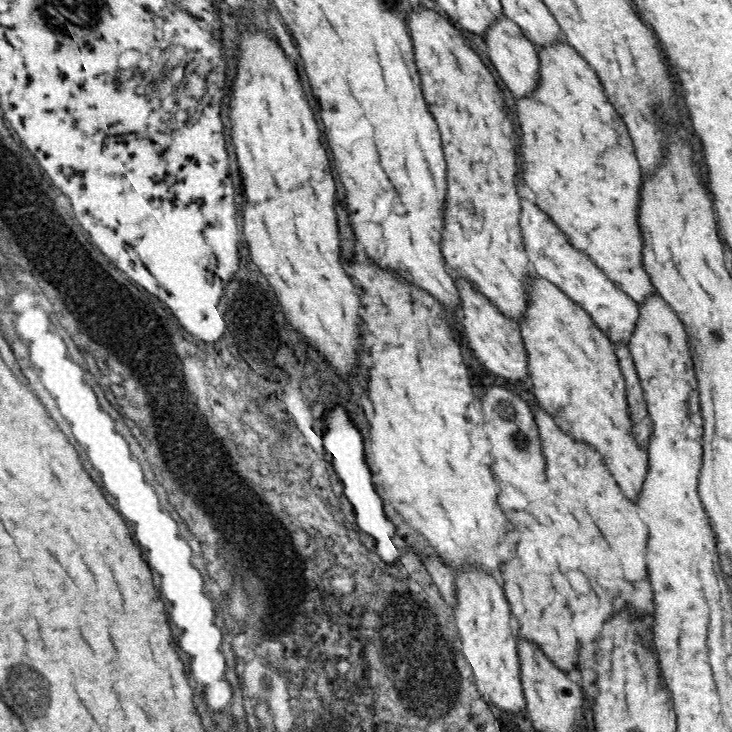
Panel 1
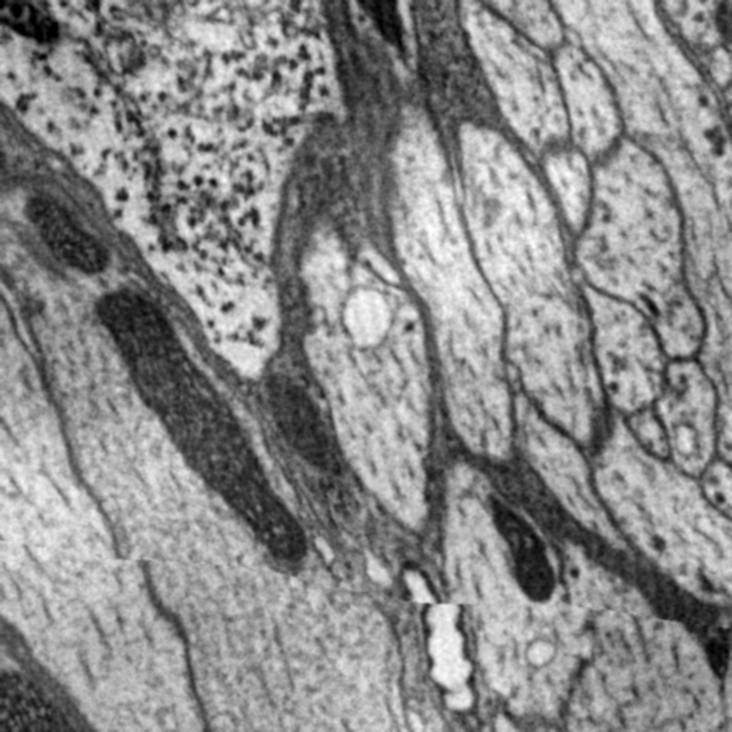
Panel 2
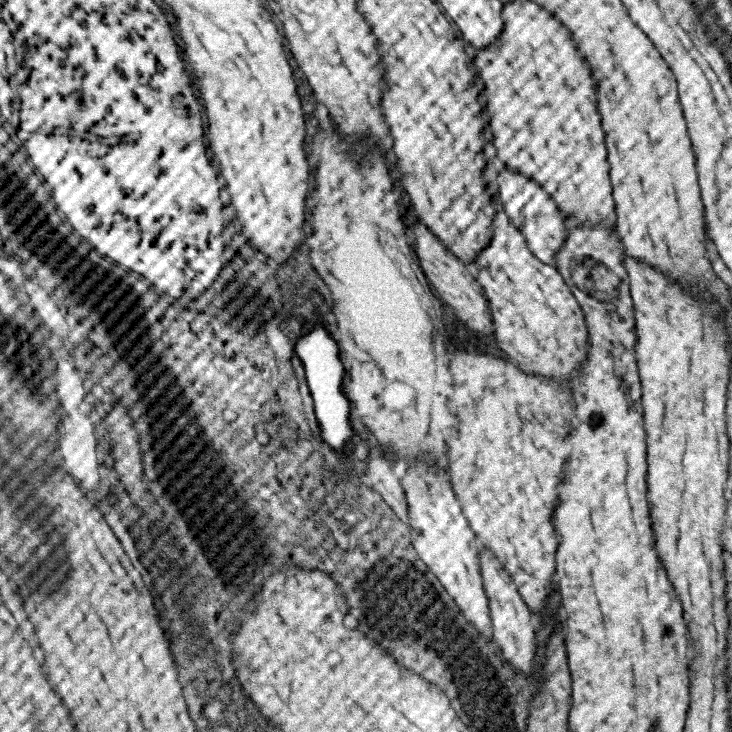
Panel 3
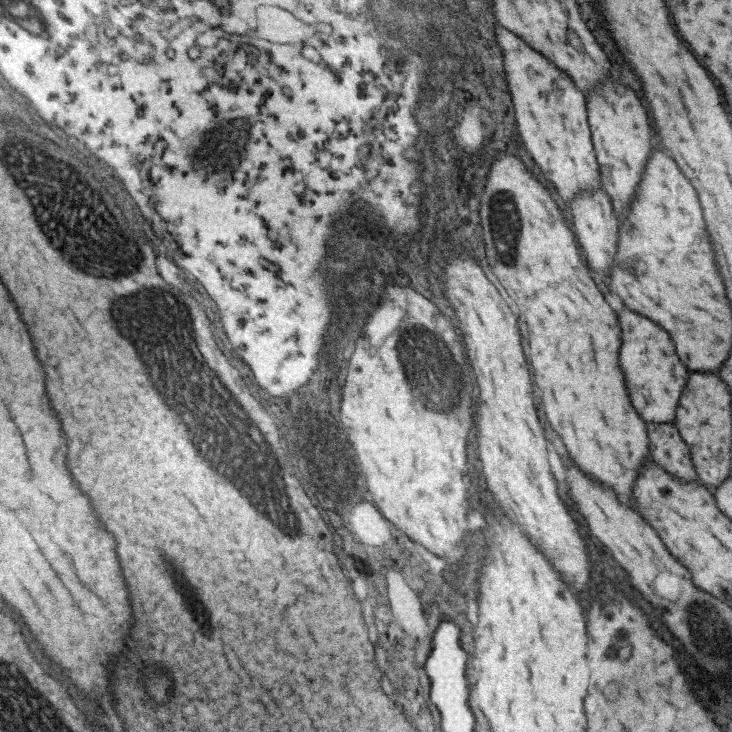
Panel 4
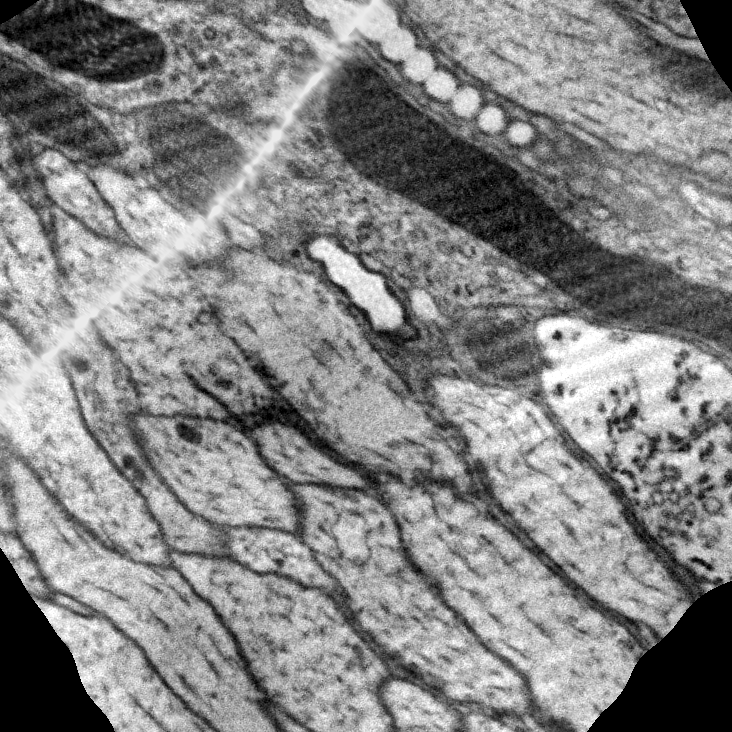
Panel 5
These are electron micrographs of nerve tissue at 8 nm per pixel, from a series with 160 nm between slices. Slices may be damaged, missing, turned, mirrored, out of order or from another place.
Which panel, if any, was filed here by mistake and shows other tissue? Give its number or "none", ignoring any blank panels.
none

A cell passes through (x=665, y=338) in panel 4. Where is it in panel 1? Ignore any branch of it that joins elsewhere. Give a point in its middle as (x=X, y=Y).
(x=549, y=255)

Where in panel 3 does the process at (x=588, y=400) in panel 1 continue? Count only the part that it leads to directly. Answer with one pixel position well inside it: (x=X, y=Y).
(x=534, y=317)

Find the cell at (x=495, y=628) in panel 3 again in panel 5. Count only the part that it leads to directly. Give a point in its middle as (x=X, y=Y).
(x=68, y=184)

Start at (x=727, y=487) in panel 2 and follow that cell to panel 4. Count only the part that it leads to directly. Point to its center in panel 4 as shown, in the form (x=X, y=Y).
(x=727, y=496)

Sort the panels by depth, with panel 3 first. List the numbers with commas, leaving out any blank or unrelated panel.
3, 5, 1, 2, 4

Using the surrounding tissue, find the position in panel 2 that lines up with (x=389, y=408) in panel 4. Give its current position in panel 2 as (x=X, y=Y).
(x=378, y=407)

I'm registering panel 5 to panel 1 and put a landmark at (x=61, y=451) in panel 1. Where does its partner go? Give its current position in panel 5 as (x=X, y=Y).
(x=608, y=142)

